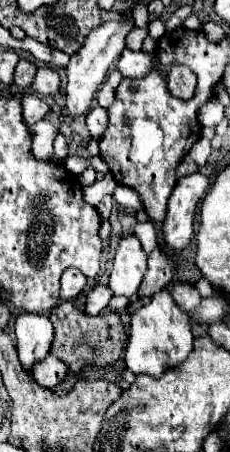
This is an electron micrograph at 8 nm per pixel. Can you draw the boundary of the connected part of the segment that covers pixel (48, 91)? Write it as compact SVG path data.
M40 67L34 81L32 81L32 91L38 95L56 95L56 91L60 89L60 75L48 67Z

